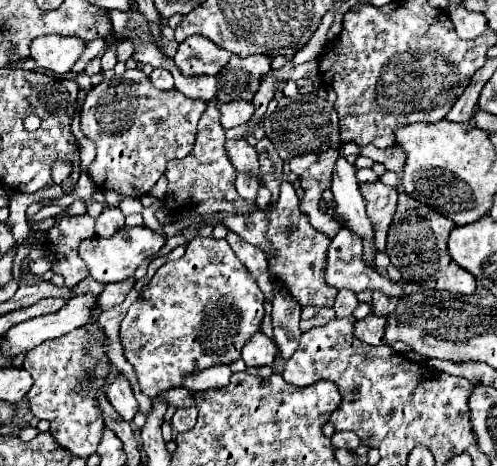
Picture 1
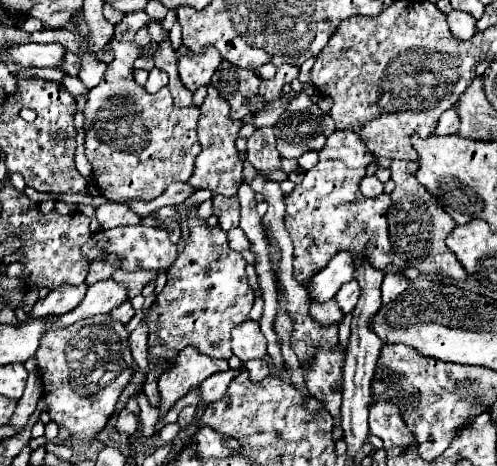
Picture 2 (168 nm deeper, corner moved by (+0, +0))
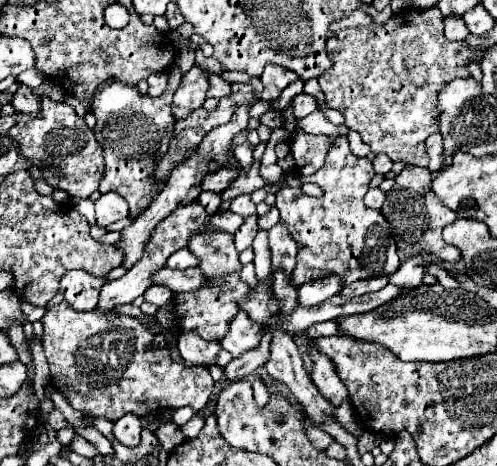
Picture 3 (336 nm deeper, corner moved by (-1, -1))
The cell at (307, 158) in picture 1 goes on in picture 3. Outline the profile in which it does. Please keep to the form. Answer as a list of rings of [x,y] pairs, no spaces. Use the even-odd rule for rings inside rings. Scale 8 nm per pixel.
[[[301,129],[291,133],[291,155],[295,159],[295,169],[301,177],[313,175],[325,163],[325,155],[331,147],[331,137],[327,135],[309,135]]]

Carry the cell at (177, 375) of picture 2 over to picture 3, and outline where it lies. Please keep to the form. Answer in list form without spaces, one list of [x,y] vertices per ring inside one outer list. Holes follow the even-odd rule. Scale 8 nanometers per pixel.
[[[195,331],[179,335],[179,353],[185,365],[205,365],[211,367],[221,345],[217,341],[205,341]]]

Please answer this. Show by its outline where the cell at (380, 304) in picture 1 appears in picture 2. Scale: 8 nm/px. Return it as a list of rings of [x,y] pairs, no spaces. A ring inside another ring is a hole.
[[[386,274],[384,282],[382,282],[382,304],[392,302],[396,296],[400,296],[404,290],[408,288],[408,280],[400,274]]]

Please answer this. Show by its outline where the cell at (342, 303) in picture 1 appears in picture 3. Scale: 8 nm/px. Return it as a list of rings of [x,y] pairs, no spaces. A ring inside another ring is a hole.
[[[373,277],[373,279],[363,279],[351,285],[345,285],[341,289],[341,297],[357,297],[357,295],[365,295],[365,293],[373,293],[383,289],[389,283],[389,277]]]

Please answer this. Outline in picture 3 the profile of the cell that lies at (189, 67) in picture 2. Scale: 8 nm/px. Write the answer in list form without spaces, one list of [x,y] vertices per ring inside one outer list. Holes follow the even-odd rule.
[[[197,65],[189,73],[185,73],[179,89],[173,95],[173,107],[171,107],[173,119],[175,121],[185,119],[195,109],[199,109],[203,105],[203,101],[207,99],[207,95],[205,95],[207,87],[209,87],[209,83],[205,79],[205,73]]]

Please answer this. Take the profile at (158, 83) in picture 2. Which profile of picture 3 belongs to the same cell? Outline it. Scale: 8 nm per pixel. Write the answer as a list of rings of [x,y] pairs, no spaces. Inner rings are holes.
[[[157,73],[157,75],[151,75],[147,79],[149,83],[149,97],[159,97],[163,91],[165,91],[165,85],[167,85],[167,73]]]

